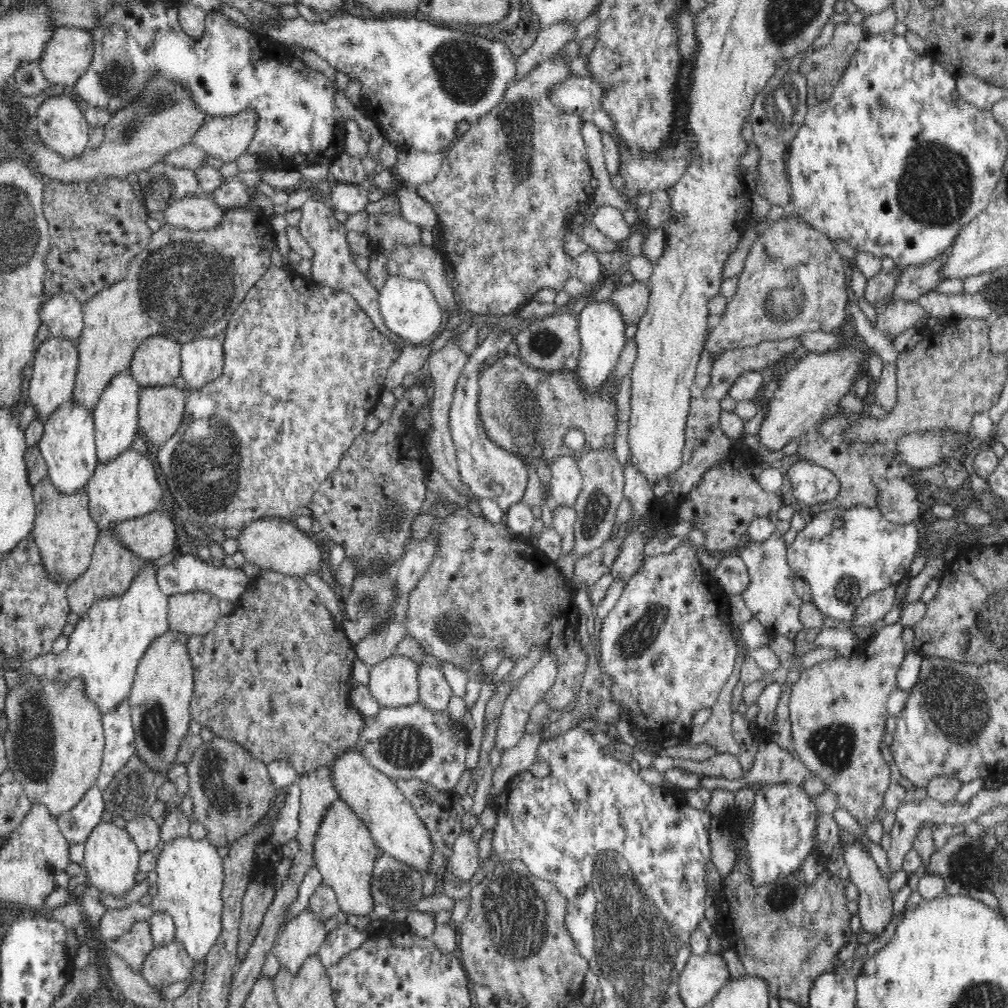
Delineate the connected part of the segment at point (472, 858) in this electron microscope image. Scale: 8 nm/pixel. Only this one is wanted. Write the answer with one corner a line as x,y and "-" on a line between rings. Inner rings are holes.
472,829
464,831
453,844
453,853
448,858
449,875
470,882
479,868
478,845
474,841

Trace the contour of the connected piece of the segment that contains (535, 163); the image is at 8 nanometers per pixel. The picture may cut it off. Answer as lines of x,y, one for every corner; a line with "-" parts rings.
553,54
550,58
544,59
544,62
538,63
525,77
513,81
507,88
504,98
502,98
502,103
490,110
486,116
480,118
480,121
472,122
461,130
451,146
446,150
444,160
434,180
422,184
424,190
415,188
415,192
420,197
430,202
437,215
438,227
440,227
440,242
437,244
440,245
434,245
433,248
436,248
436,251
442,255
444,260
448,261
448,264
453,269
454,278
451,286
454,293
460,295
461,304
473,314
501,313
502,315
508,315
513,310
519,309
532,300
536,292
546,288
546,286
558,292
562,291
566,280
576,271
575,259
564,251
563,238
566,232
570,232
566,226
570,224
572,216
580,214
579,209
582,205
592,203
592,195
596,184
588,164
586,145
584,144
582,133
580,133
584,120
580,116
564,114
548,98
550,88
554,88
554,84
562,82
566,76
570,76
568,60
562,60
562,56

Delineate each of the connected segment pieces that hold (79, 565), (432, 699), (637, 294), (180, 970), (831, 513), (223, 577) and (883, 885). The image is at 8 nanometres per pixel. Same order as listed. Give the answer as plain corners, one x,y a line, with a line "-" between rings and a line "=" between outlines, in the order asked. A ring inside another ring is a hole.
46,475
33,485
33,495
36,501
36,520
31,537
40,549
48,577
70,584
87,570
100,530
90,514
87,489
82,487
75,493
62,493
=
424,662
424,665
419,665
418,677
418,694
420,701
426,707
437,710
446,711
448,702
452,695
452,688
442,672
=
636,280
628,286
620,285
609,297
609,302
619,310
626,325
640,322
648,301
648,284
=
174,940
168,946
156,947
145,956
141,973
157,992
174,982
182,982
191,976
194,960
188,955
182,942
=
858,505
846,509
822,510
812,515
811,519
804,530
798,532
794,543
787,546
787,563
796,576
808,582
812,598
823,616
845,624
852,620
856,609
867,596
884,590
884,587
897,586
908,576
921,544
918,528
913,523
900,525
889,522
877,507
=
189,554
181,555
170,564
160,567
157,572
157,581
159,589
168,596
187,593
188,591
208,590
219,599
237,603
250,579
246,577
242,568
235,568
230,563
216,567
214,564
210,564
209,561
203,561
198,556
=
856,841
848,846
842,846
841,856
845,866
849,869
850,880
854,888
859,891
859,918
864,933
880,935
885,932
890,918
893,917
893,893
888,887
888,876
884,877
872,859
869,849
865,847
864,841

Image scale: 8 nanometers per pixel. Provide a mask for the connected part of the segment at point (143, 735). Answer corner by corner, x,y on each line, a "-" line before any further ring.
168,629
158,635
144,651
136,668
136,676
128,695
130,705
130,716
135,732
136,757
154,769
156,773
162,773
168,780
168,771
174,766
176,752
180,741
188,734
188,723
190,722
189,702
193,695
193,667
190,653
188,653
189,636
184,631

